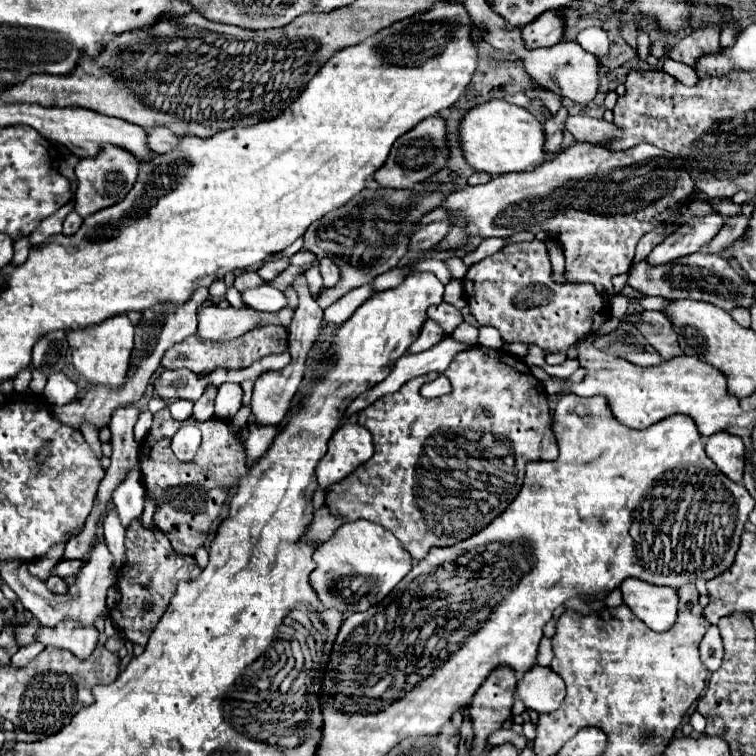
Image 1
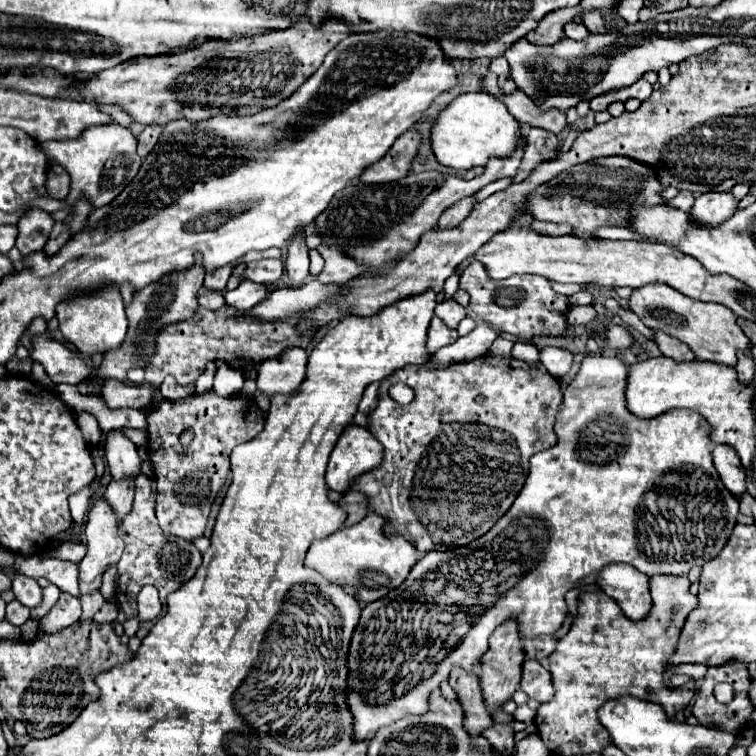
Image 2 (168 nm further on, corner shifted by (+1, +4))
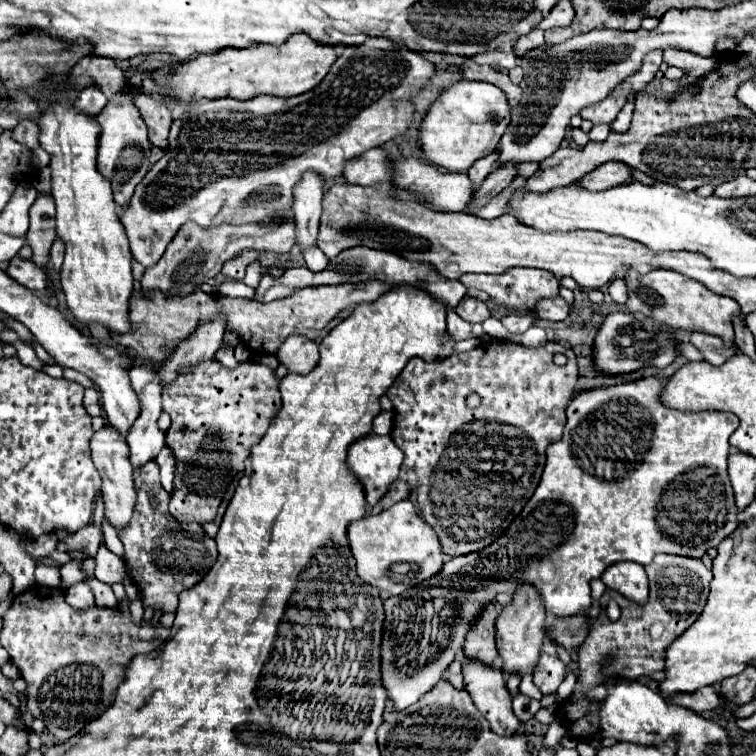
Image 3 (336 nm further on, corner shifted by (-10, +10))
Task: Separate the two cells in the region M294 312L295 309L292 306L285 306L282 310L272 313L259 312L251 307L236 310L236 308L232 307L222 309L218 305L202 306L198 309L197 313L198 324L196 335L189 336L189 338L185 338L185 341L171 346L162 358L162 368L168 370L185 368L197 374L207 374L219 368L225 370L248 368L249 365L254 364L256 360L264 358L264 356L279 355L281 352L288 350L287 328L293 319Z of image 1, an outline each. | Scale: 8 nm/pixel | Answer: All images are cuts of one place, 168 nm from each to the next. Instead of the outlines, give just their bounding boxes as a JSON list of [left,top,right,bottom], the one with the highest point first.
[[197,305,295,341],[162,325,288,374]]

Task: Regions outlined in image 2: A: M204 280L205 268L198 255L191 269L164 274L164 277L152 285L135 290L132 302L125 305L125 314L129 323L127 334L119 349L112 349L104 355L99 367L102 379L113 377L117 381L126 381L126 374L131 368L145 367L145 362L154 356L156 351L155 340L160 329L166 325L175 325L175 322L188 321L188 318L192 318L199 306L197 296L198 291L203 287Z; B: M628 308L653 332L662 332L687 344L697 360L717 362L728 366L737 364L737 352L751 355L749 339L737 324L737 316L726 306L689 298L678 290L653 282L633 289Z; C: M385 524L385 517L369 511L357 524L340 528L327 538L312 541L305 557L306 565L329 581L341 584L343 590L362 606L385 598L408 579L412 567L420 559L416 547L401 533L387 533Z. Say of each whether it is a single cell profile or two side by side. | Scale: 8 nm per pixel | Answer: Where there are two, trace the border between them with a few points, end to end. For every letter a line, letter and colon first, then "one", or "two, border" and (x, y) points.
A: one
B: one
C: one

